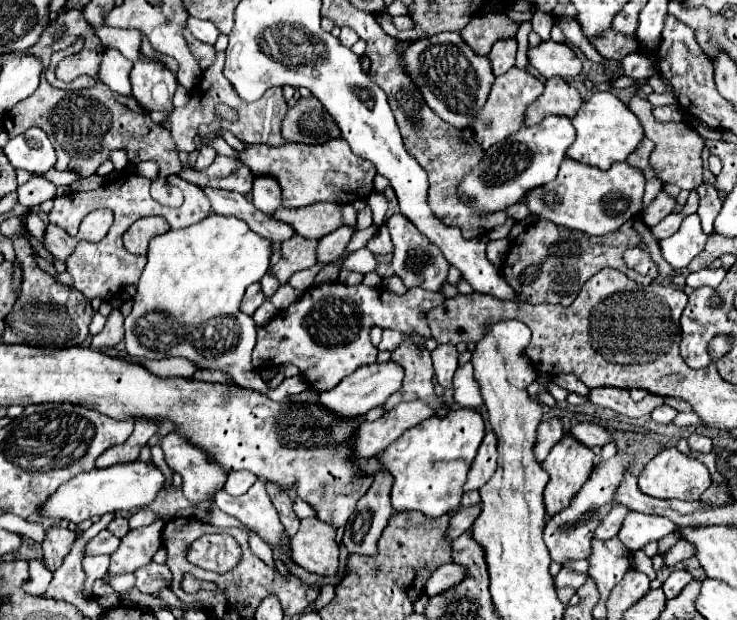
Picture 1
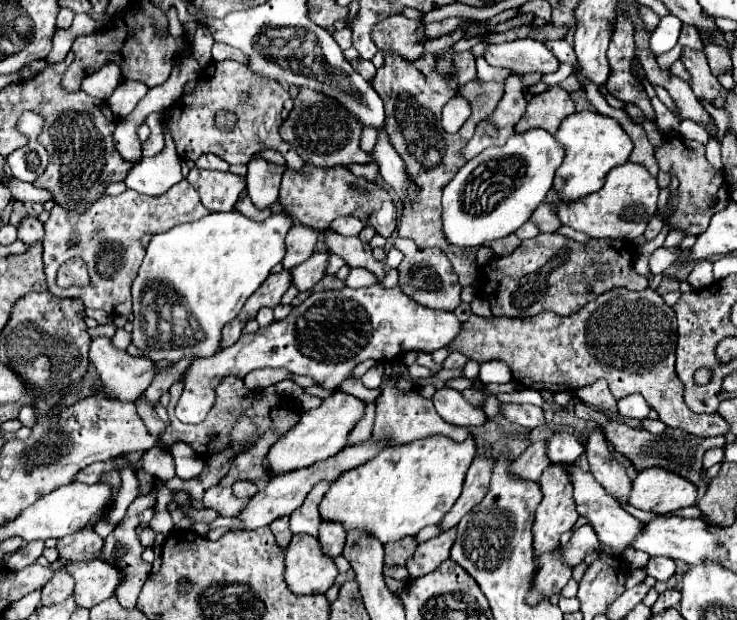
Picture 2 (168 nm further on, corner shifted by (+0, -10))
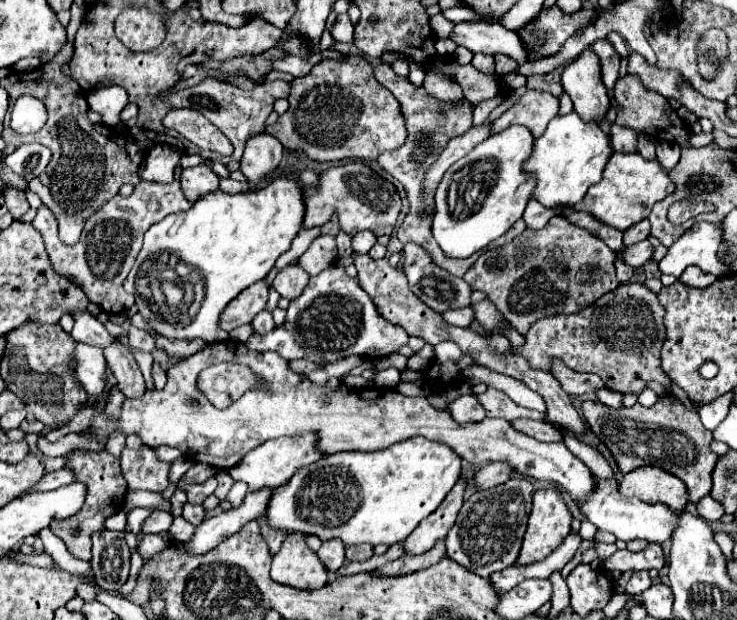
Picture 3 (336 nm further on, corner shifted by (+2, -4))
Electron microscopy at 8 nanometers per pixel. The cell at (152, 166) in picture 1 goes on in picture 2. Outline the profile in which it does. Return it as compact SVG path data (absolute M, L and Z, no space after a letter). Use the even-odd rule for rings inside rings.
M192 168L188 182L198 190L202 204L210 212L230 212L246 186L246 180L232 172L218 170L200 170Z

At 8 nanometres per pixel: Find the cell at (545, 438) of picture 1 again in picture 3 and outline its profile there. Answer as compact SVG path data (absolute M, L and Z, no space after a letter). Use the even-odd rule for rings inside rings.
M492 462L492 464L482 466L476 472L474 482L478 490L488 490L488 488L504 484L506 480L510 480L510 476L512 476L512 466L504 466L504 462Z

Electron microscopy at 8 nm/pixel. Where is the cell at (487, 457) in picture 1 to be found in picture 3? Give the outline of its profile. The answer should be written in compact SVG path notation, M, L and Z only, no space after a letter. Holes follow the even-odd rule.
M460 478L456 486L450 490L450 494L444 498L444 502L424 522L420 522L420 526L404 540L408 554L426 552L434 546L436 540L442 540L448 534L462 508L466 486L468 486L466 478Z

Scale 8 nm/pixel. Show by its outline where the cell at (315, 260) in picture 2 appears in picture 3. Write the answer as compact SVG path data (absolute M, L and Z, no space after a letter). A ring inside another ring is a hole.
M292 264L292 266L286 266L284 270L280 270L276 274L276 278L272 282L272 288L276 292L280 292L280 296L284 296L288 300L294 300L306 288L308 278L310 278L308 272L300 264Z

